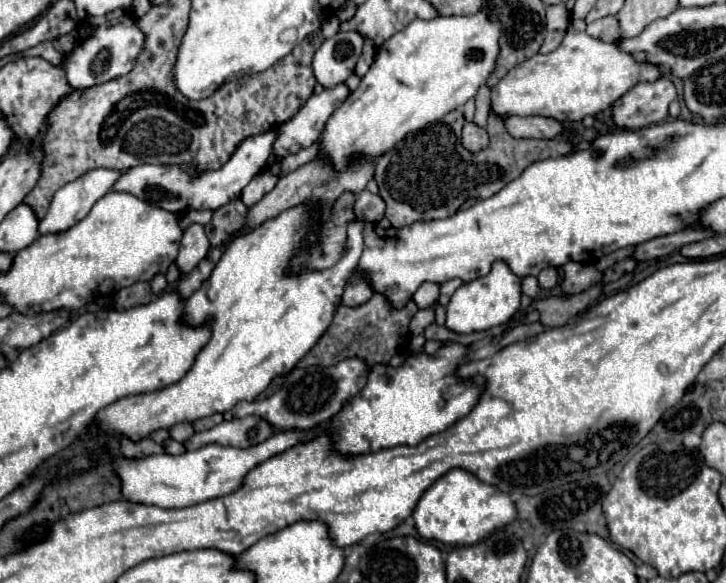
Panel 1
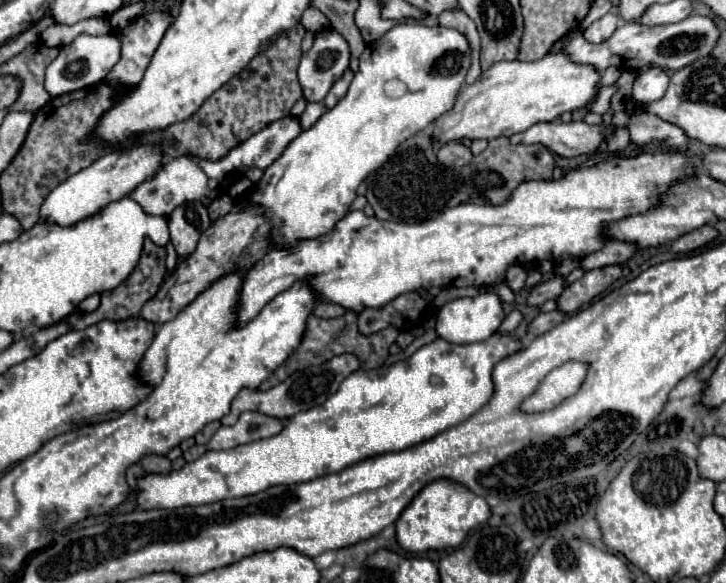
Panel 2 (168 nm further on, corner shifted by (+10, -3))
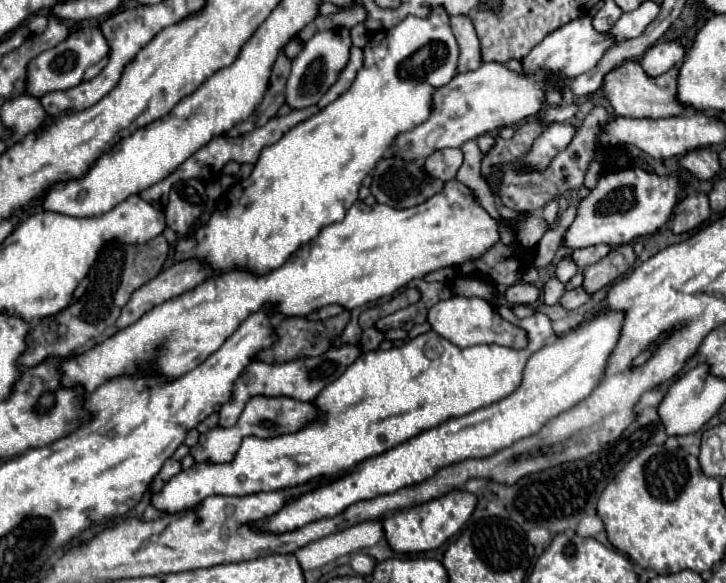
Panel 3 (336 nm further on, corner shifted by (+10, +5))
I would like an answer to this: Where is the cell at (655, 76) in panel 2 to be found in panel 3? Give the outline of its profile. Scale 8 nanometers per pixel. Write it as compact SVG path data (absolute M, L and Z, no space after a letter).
M665 40L653 44L641 58L641 66L649 76L659 76L679 64L685 56L685 48L679 42Z

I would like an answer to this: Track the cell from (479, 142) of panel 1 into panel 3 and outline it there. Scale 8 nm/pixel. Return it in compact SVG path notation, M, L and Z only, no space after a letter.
M445 148L437 150L425 160L425 172L431 178L447 182L455 178L461 164L463 164L463 152L459 148Z

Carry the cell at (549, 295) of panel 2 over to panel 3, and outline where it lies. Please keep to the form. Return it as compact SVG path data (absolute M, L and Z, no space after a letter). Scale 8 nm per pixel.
M517 282L517 284L513 284L505 290L505 298L511 306L515 306L515 304L533 304L539 298L539 288L535 288L533 284Z

